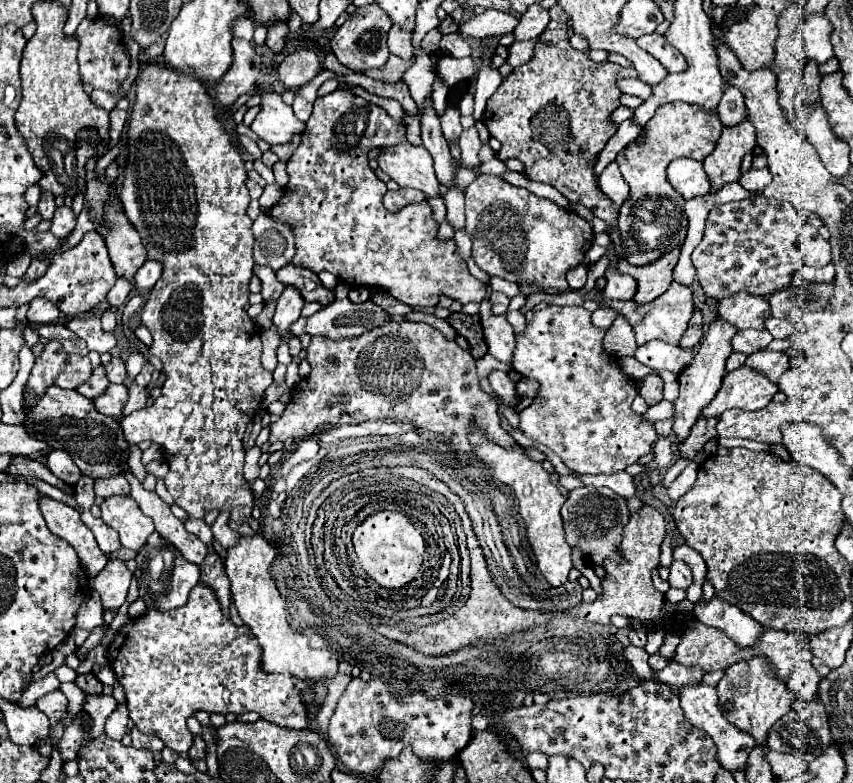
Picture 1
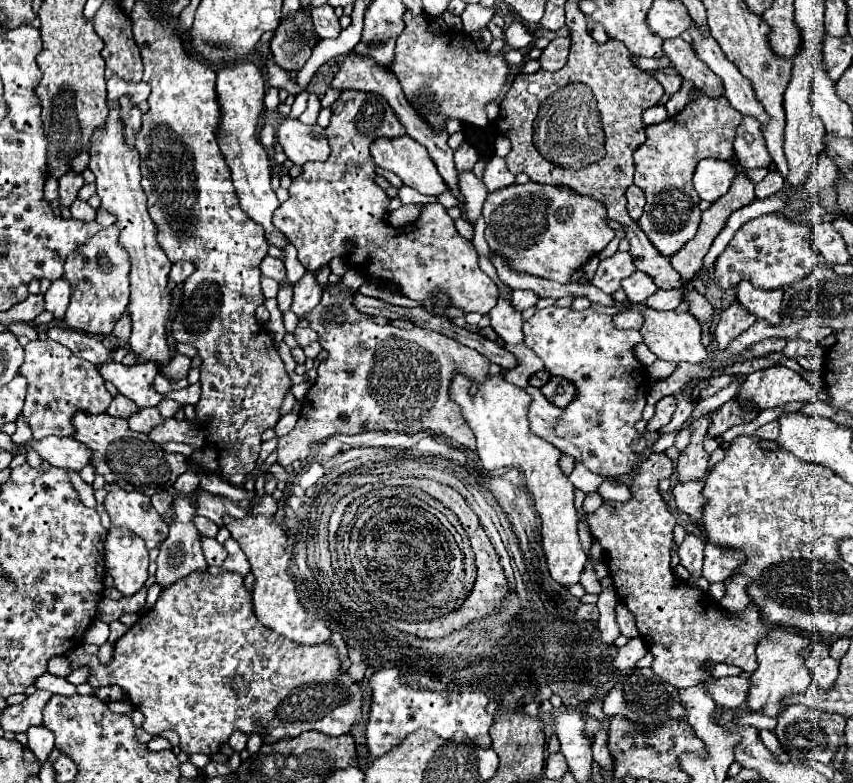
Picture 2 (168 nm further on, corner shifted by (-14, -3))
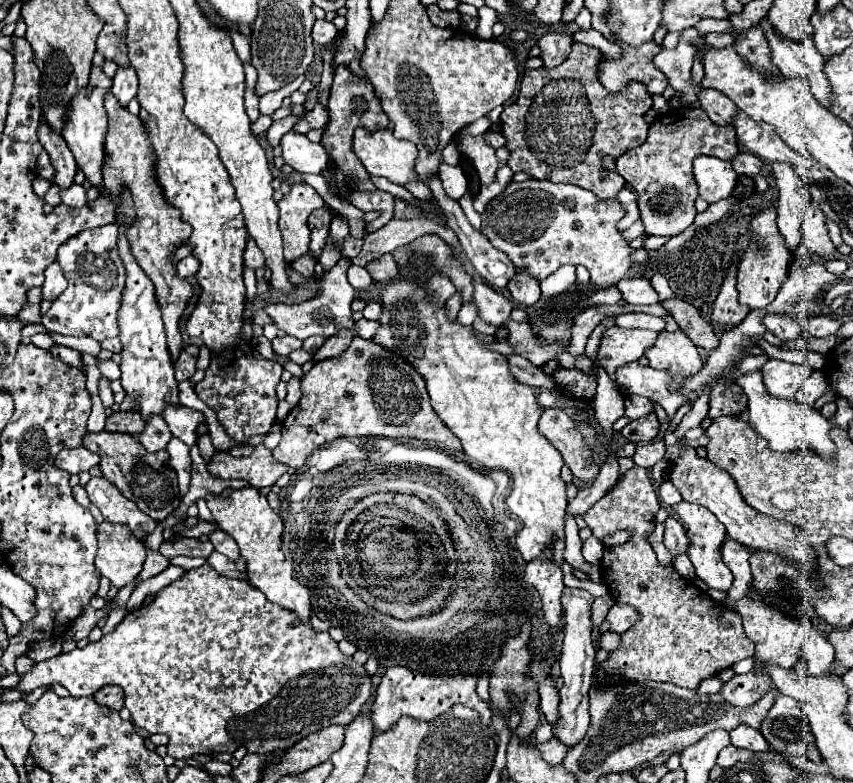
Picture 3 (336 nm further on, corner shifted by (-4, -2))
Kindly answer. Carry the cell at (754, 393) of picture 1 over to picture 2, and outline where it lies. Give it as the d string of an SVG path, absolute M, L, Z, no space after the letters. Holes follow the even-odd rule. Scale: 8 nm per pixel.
M775 365L763 371L755 371L745 377L741 391L735 399L751 399L761 411L783 407L791 401L811 401L819 393L819 387L811 385L797 371L783 365Z

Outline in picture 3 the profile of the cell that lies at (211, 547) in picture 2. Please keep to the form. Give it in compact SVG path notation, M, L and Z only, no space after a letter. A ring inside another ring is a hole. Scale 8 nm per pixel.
M211 552L211 554L207 556L207 564L213 566L219 574L225 574L225 576L229 576L229 578L243 578L243 580L247 580L245 574L237 572L235 562L231 562L229 558L225 558L225 556L219 554L219 552Z

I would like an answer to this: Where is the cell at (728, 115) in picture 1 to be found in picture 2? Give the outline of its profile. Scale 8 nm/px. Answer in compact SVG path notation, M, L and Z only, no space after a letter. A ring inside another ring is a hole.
M743 119L739 125L735 139L735 161L743 169L757 169L771 165L763 133L759 131L759 123L755 123L755 119Z

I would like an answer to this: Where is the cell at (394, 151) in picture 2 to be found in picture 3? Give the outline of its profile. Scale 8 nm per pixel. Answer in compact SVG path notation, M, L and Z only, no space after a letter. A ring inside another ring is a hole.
M357 128L353 136L353 148L371 176L383 176L399 186L407 186L407 182L425 182L425 178L417 178L417 174L413 174L413 162L417 162L417 146L413 146L413 142L395 138L389 128L377 132Z

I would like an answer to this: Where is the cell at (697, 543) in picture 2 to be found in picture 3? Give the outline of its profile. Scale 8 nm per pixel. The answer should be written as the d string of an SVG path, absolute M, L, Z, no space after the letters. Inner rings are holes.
M667 518L665 522L665 546L667 550L673 554L673 556L679 556L679 554L687 554L689 550L689 538L685 534L685 528L681 526L679 520L675 518Z

